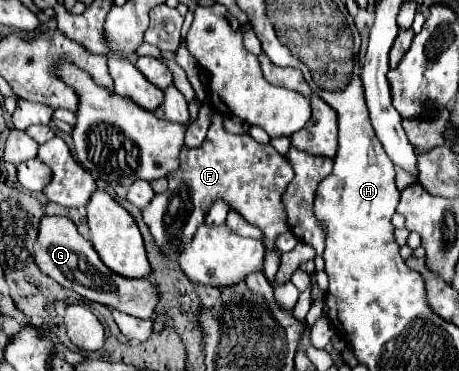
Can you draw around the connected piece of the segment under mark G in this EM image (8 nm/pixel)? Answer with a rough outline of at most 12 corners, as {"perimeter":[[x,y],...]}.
{"perimeter":[[42,216],[36,266],[82,298],[152,318],[146,278],[108,270],[64,216]]}

